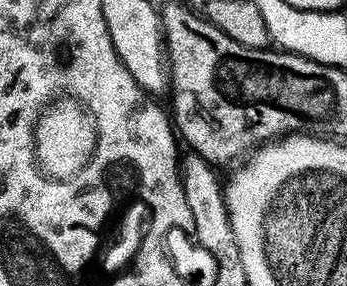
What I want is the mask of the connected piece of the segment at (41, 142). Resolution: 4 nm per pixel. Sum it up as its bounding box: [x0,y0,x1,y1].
[34,97,96,180]

